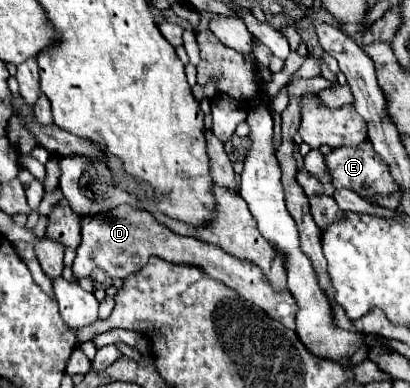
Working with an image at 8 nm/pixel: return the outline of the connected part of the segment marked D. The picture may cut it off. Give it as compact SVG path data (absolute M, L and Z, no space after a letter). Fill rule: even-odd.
M120 205L118 209L112 209L108 213L82 217L82 243L76 249L76 259L72 265L72 271L76 279L90 277L90 273L100 267L104 269L112 279L126 279L128 275L136 273L146 265L146 261L156 255L160 259L166 259L176 265L194 265L202 269L208 277L224 283L226 287L234 289L240 297L246 297L248 301L262 307L270 317L280 321L288 329L296 329L296 313L298 305L290 291L274 291L272 285L262 277L260 269L254 269L254 265L248 265L246 261L234 259L232 255L224 253L216 245L202 243L194 237L182 237L160 225L150 213L132 209L130 205Z

